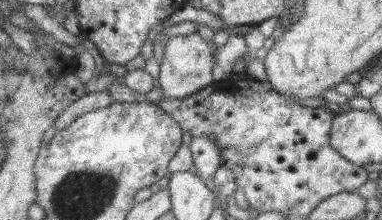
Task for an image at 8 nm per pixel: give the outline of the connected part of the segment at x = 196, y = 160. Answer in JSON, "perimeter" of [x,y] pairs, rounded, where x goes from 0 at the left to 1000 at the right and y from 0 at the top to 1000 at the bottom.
{"perimeter":[[[505,618],[492,655],[503,727],[521,814],[558,814],[563,773],[576,755],[576,695],[558,627],[547,618]]]}

